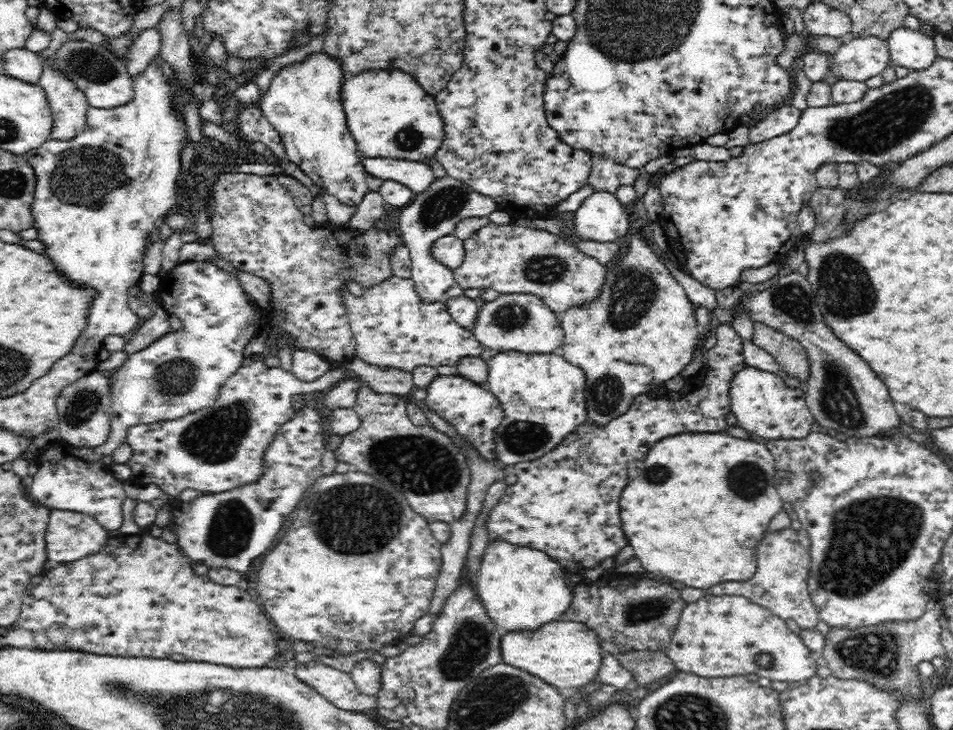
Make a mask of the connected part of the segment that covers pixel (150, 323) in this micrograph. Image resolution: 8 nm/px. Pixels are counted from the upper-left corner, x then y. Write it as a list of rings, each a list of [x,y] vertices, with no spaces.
[[[159,308],[155,315],[140,321],[137,329],[126,338],[123,351],[130,355],[140,349],[148,348],[148,345],[158,340],[160,336],[164,336],[166,332],[170,332],[168,314],[164,308]]]

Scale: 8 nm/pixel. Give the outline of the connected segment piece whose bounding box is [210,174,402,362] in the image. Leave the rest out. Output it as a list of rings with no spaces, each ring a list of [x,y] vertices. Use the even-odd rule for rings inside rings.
[[[238,174],[238,178],[218,178],[212,186],[212,236],[213,248],[217,256],[227,260],[237,270],[252,272],[270,282],[274,290],[271,304],[274,308],[286,308],[288,318],[282,322],[282,330],[288,330],[296,344],[302,349],[312,348],[321,357],[330,358],[328,362],[346,362],[346,358],[355,356],[357,347],[349,318],[346,316],[347,284],[358,282],[364,289],[379,286],[390,278],[390,258],[388,252],[394,246],[402,246],[402,238],[384,230],[342,230],[342,228],[310,228],[304,222],[302,211],[296,206],[291,192],[275,176],[258,174]]]

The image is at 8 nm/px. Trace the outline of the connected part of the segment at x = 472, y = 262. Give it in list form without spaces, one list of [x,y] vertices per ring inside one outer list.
[[[488,222],[479,228],[471,238],[464,240],[465,257],[462,264],[453,270],[456,282],[466,290],[493,288],[501,295],[536,295],[540,297],[555,313],[561,313],[572,307],[580,307],[599,298],[607,274],[606,266],[579,247],[564,241],[560,236],[541,229],[532,229],[529,224],[516,223],[496,225]]]

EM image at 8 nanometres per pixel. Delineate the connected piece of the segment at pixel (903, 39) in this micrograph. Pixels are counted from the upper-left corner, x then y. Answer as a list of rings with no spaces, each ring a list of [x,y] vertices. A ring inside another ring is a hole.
[[[900,27],[892,30],[886,41],[891,60],[909,71],[928,68],[937,57],[933,37],[924,32]]]

